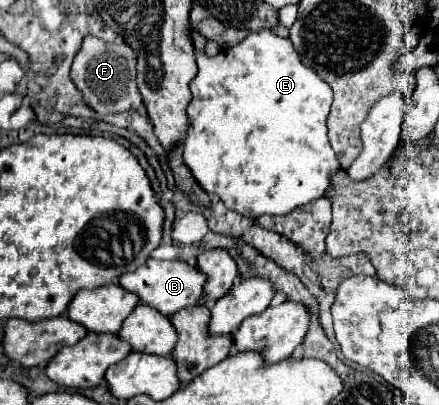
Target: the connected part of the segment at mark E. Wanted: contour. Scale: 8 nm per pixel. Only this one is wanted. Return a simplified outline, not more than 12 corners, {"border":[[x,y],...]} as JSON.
{"border":[[271,29],[199,54],[183,160],[247,218],[321,198],[333,90]]}

